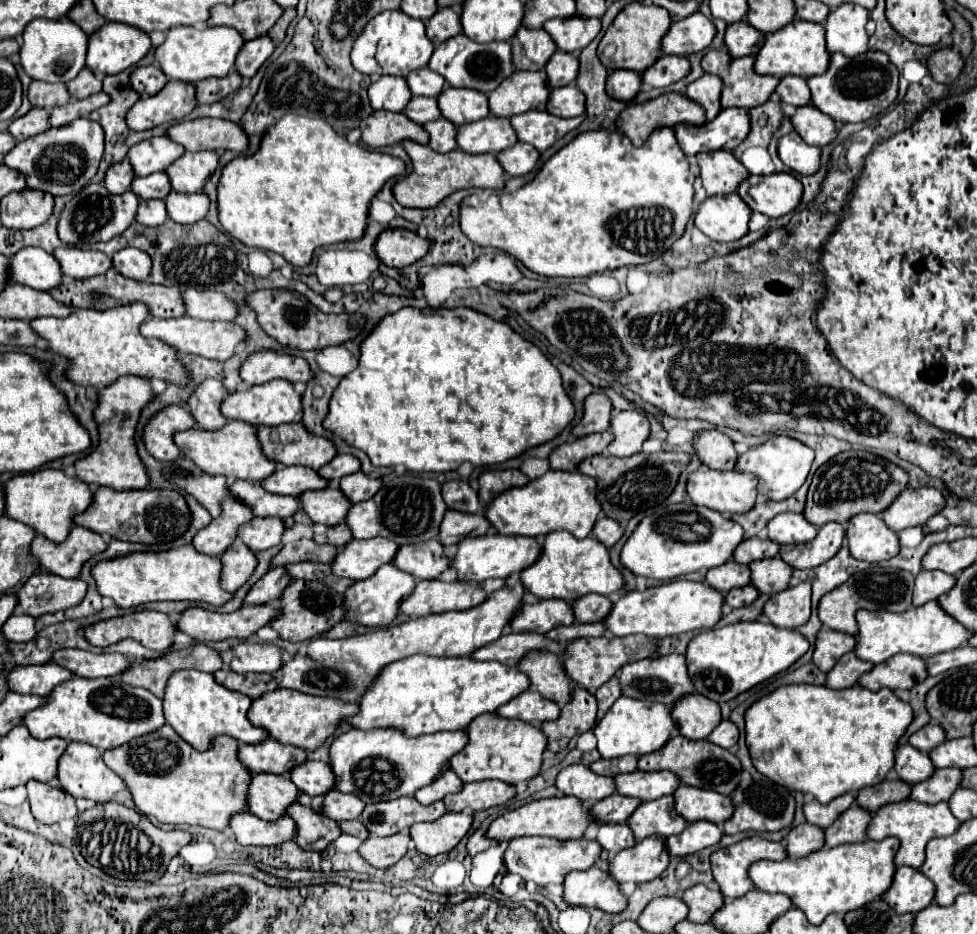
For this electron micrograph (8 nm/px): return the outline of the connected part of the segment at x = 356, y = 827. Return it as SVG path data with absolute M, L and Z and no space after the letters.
M354 819L354 821L340 821L340 829L342 829L344 833L348 833L348 835L358 837L360 841L364 841L364 839L368 837L366 827L364 827L364 825L362 825L358 819Z

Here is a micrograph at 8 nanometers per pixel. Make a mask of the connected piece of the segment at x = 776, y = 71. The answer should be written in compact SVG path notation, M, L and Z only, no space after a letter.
M794 19L780 31L766 35L762 49L756 55L754 69L760 75L776 75L776 77L800 75L804 79L810 79L814 75L824 75L824 71L828 71L828 65L830 65L830 53L824 43L824 27L820 23Z

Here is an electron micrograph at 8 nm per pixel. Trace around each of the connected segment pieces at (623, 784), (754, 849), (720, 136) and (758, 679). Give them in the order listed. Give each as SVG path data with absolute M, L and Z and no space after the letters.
M632 771L632 773L620 773L612 779L616 783L618 795L636 797L640 801L652 801L662 795L672 795L674 789L680 785L678 777L670 771L658 771L658 773Z
M746 837L726 849L714 851L710 863L720 893L726 899L736 899L742 897L746 891L750 891L752 881L748 879L748 867L760 859L770 861L786 859L784 845L762 837Z
M722 109L716 119L704 125L680 123L674 127L676 139L686 155L702 151L734 151L748 137L748 111Z
M738 621L720 629L700 631L688 643L686 665L694 691L722 703L788 669L808 647L808 641L792 629L778 629L766 621Z

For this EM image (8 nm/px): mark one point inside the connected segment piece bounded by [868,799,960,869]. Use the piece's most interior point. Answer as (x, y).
(913, 823)

